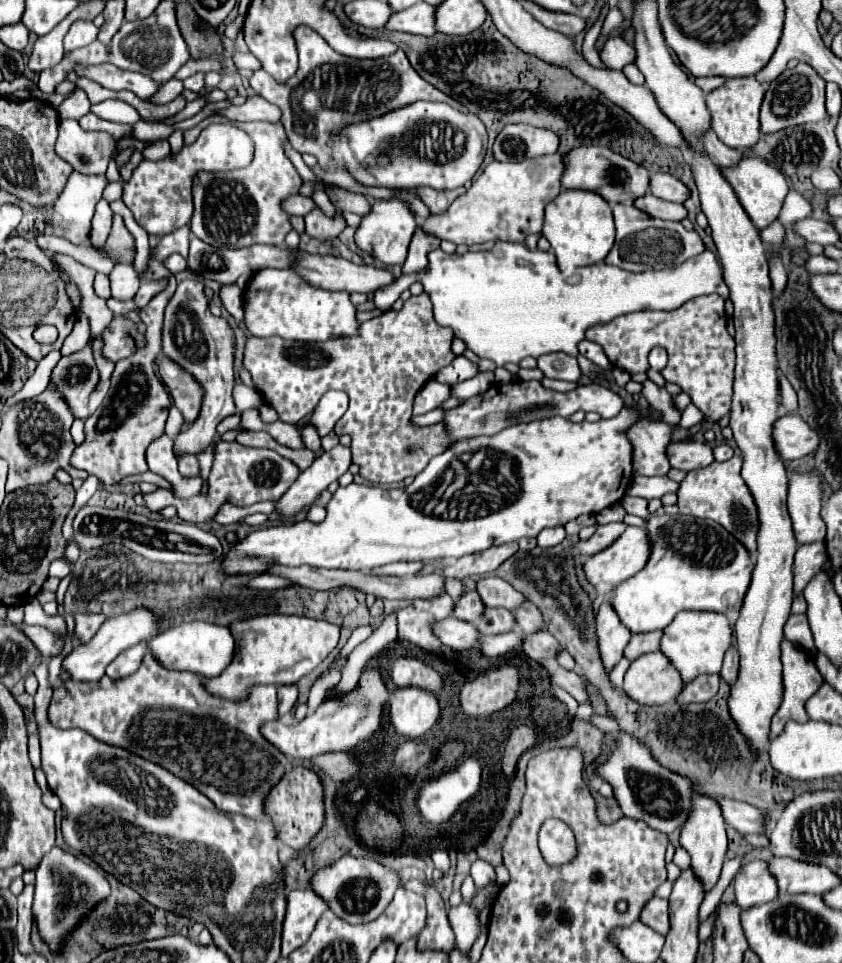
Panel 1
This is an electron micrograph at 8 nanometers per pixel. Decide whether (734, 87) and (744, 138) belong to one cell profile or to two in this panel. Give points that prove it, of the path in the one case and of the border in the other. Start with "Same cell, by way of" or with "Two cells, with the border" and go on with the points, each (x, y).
Same cell, by way of (748, 131)

